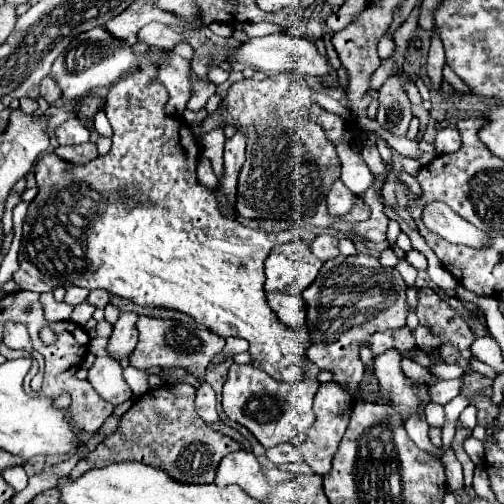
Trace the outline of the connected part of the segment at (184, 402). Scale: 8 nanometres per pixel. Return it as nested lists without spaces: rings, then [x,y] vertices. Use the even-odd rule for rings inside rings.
[[[182,383],[182,385],[160,385],[158,389],[146,391],[138,397],[134,404],[120,419],[116,431],[106,437],[86,459],[78,461],[72,469],[72,479],[88,473],[92,469],[106,467],[116,461],[140,461],[144,465],[152,465],[162,469],[168,477],[180,483],[194,483],[194,485],[208,485],[216,479],[216,467],[220,461],[238,449],[244,449],[238,441],[224,437],[204,425],[194,409],[196,387]]]

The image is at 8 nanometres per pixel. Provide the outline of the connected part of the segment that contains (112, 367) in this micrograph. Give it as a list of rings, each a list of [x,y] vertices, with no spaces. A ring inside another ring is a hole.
[[[110,357],[96,359],[96,363],[88,371],[88,381],[96,389],[96,393],[112,405],[120,405],[132,397],[130,387],[122,379],[120,363]]]

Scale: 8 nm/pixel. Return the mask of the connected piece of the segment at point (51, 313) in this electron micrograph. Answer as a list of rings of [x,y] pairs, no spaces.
[[[52,293],[40,295],[40,301],[44,305],[44,311],[46,311],[48,321],[66,321],[66,319],[70,319],[70,313],[72,313],[74,307],[70,307],[66,303],[58,303]]]

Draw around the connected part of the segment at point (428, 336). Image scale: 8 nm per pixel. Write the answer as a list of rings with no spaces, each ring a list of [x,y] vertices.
[[[420,323],[420,325],[414,329],[414,337],[416,337],[418,347],[420,347],[424,353],[430,353],[430,351],[434,351],[434,349],[440,347],[440,341],[434,337],[434,333],[432,333],[424,323]]]

